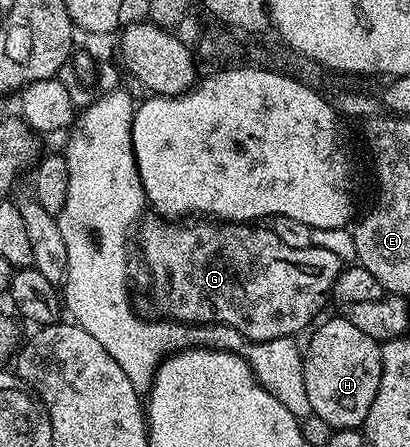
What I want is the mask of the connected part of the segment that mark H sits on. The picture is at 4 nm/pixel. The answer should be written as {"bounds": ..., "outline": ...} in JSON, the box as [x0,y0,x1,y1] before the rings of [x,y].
{"bounds":[302,318,382,430],"outline":[[[345,318],[324,320],[309,333],[310,345],[305,345],[302,361],[304,390],[308,390],[311,413],[322,418],[334,430],[361,429],[366,423],[366,415],[376,398],[382,377],[379,341],[352,326],[352,322]]]}

